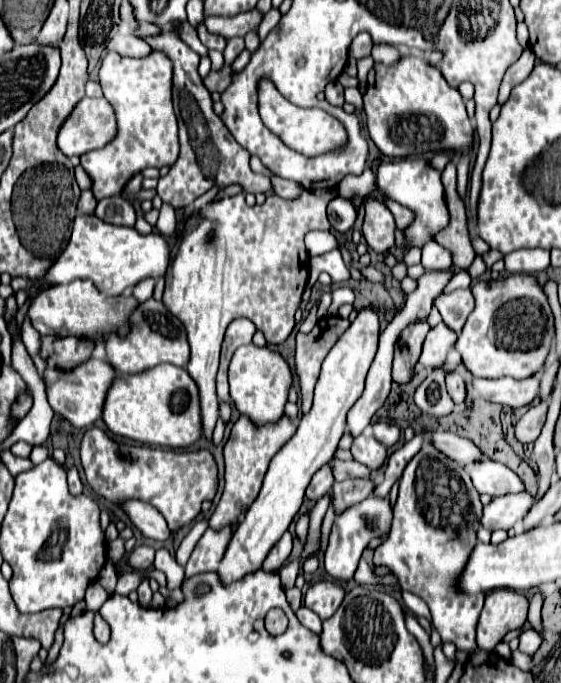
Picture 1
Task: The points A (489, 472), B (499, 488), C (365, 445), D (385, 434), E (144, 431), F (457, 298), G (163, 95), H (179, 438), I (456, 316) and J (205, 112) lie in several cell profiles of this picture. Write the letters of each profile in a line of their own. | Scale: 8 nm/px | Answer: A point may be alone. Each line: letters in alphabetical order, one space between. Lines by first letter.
A B
C
D
E H
F I
G
J

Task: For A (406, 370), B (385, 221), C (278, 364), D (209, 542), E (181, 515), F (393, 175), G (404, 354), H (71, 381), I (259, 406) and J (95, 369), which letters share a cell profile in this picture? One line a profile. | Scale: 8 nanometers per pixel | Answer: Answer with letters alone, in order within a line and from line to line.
A G
B
C I
D
E
F
H J

